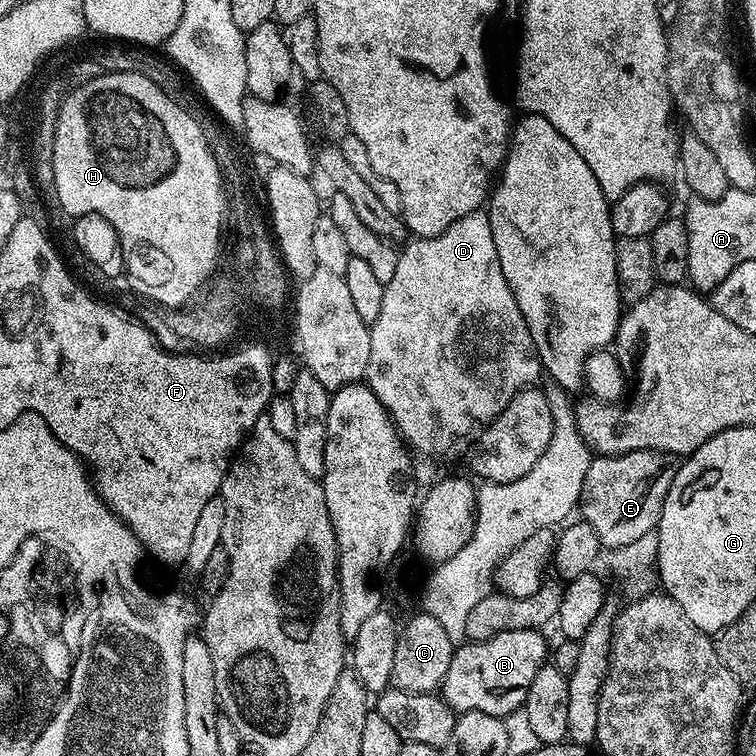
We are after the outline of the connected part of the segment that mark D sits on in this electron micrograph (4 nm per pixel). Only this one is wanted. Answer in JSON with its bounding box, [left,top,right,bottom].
[366,210,542,456]

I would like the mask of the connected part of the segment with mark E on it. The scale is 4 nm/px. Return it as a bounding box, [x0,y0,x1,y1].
[578,450,678,550]

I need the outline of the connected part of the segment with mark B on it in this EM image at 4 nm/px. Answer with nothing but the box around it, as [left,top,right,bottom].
[442,628,550,718]

